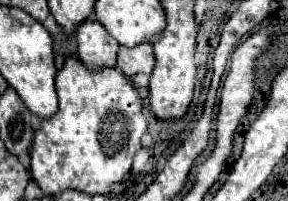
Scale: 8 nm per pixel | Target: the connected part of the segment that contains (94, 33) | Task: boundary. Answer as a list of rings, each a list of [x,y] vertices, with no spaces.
[[[86,20],[82,28],[76,30],[78,36],[78,54],[86,68],[100,70],[102,66],[116,66],[118,42],[104,34],[102,26],[94,20]]]

